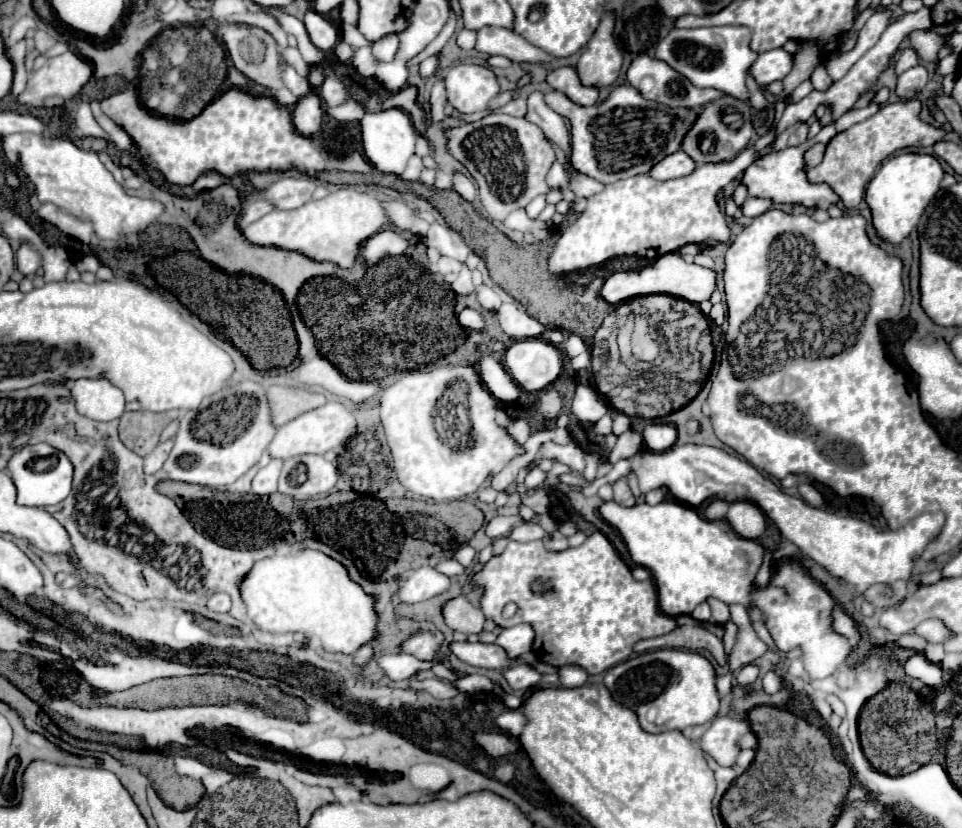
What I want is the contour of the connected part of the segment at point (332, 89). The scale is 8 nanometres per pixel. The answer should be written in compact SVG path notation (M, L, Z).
M323 82L321 88L317 88L317 94L321 94L325 106L329 106L329 108L331 106L339 106L341 102L351 98L341 82Z

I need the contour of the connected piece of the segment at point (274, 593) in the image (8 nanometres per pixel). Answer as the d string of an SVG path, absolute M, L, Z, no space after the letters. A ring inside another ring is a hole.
M303 548L291 556L257 560L241 578L239 592L259 630L272 634L301 632L310 648L353 654L361 646L371 644L377 632L379 614L375 612L375 596L353 582L341 562L317 550ZM306 638L319 638L321 644Z

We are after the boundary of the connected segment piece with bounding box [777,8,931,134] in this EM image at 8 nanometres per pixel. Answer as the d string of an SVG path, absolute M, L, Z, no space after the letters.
M921 8L921 10L915 12L915 14L905 14L905 16L897 18L893 24L887 26L887 30L885 30L883 36L879 38L879 42L877 42L873 48L869 48L869 50L851 66L851 70L849 70L841 80L837 80L827 92L817 92L817 90L813 90L813 92L811 92L809 96L805 96L801 102L797 102L797 104L787 104L785 114L781 116L781 120L779 120L779 124L777 124L777 134L781 134L785 128L789 128L791 124L795 124L797 120L809 120L809 118L815 114L815 108L817 108L819 104L829 104L829 106L833 106L833 118L839 118L841 114L845 114L847 110L851 110L851 108L855 106L855 102L859 100L859 96L861 96L867 88L871 88L871 86L877 82L877 76L887 68L887 64L889 64L891 56L897 52L901 40L903 40L909 32L913 32L913 30L917 30L917 28L929 28L929 26L931 26L929 8Z

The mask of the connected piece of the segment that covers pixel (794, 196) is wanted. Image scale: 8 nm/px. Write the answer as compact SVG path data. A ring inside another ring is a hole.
M831 124L831 126L821 128L821 132L815 138L809 138L809 140L805 140L803 144L799 144L795 148L785 148L785 150L779 150L779 152L771 152L771 154L755 160L743 172L743 184L747 186L749 196L771 198L775 204L789 202L789 204L803 204L807 208L825 208L825 210L831 204L839 202L839 196L833 192L833 188L829 184L825 184L825 182L813 182L813 184L809 184L807 174L805 174L805 152L809 148L813 148L815 144L819 144L819 142L827 144L835 134L837 134L837 130Z

